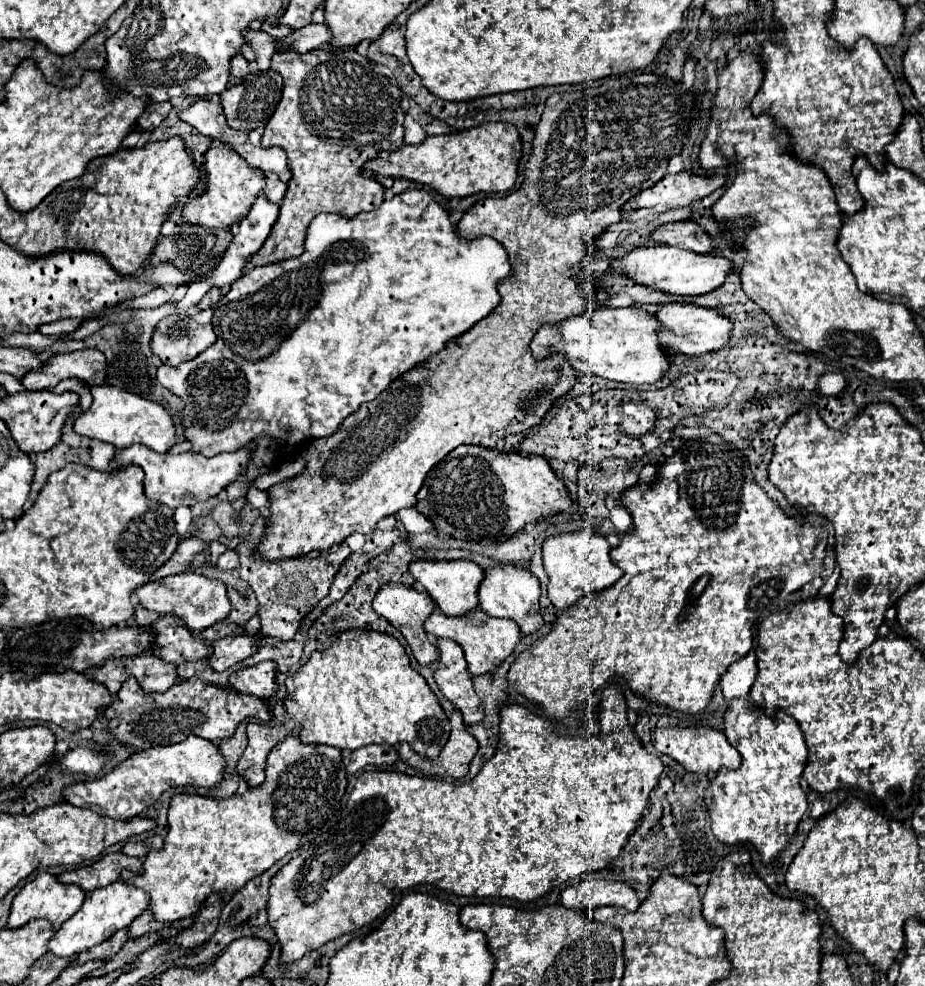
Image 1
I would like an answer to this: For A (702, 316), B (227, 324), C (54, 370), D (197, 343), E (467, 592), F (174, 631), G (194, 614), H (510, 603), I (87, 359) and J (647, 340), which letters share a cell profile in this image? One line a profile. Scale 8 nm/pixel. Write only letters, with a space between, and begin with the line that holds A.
A
B
C I
D
E
F
G
H
J

